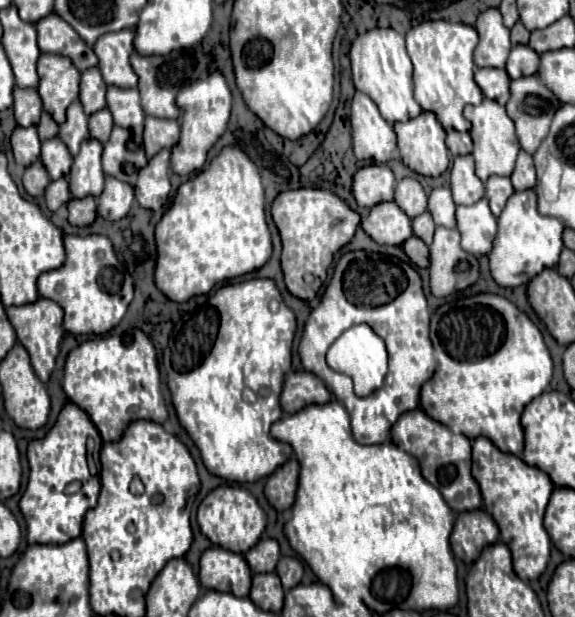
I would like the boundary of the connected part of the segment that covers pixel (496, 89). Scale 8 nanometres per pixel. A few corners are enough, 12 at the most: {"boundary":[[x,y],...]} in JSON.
{"boundary":[[476,68],[484,98],[506,104],[510,76],[500,68]]}

